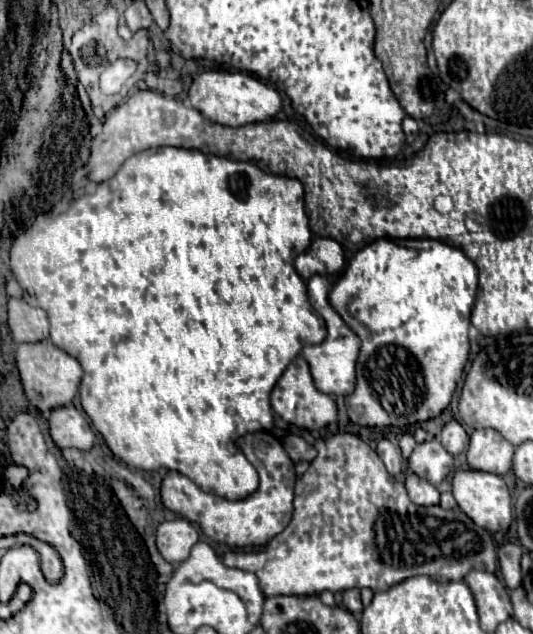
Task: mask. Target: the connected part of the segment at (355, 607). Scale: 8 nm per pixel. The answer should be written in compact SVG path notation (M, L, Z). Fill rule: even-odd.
M347 589L347 591L343 593L343 605L345 605L345 609L349 609L355 617L359 617L361 611L363 611L361 597L359 597L359 589Z

